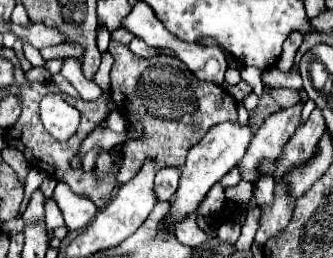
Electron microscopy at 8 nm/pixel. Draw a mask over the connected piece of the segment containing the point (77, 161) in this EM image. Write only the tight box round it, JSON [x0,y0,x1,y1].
[71,127,125,169]

